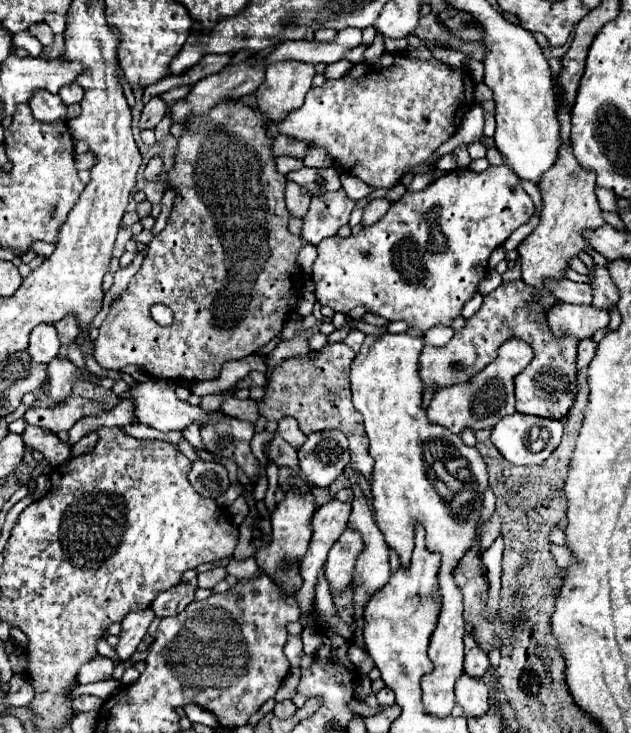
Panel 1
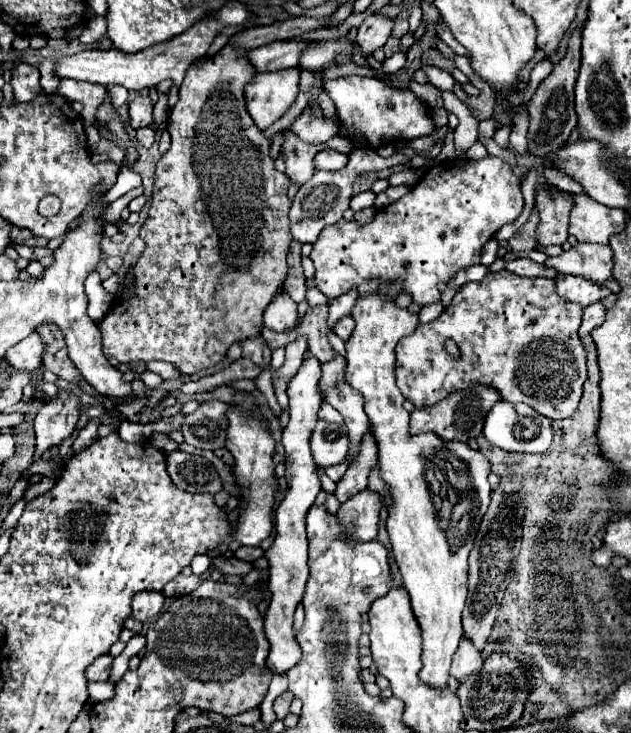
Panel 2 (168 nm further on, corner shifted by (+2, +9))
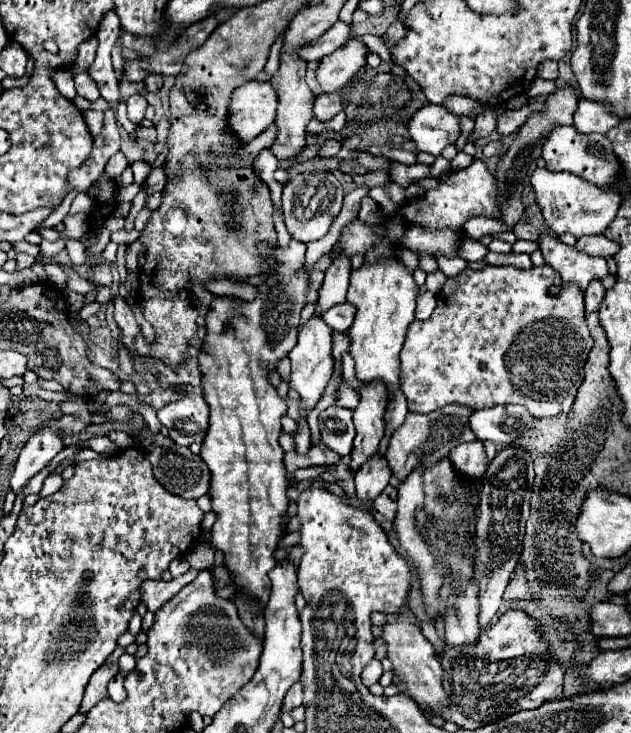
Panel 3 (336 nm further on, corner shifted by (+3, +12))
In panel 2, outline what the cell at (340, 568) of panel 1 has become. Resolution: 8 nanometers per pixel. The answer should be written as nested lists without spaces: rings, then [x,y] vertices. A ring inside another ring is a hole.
[[[368,489],[360,491],[352,499],[348,499],[338,509],[338,523],[354,541],[370,541],[376,539],[378,533],[378,513],[380,513],[380,499],[378,493]]]

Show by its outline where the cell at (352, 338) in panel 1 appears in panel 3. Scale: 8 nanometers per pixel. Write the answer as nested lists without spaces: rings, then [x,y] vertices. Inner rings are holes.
[[[343,302],[343,304],[337,304],[333,308],[329,308],[327,312],[323,312],[321,316],[333,330],[337,332],[347,332],[353,324],[353,318],[355,318],[355,306],[349,304],[349,302]]]

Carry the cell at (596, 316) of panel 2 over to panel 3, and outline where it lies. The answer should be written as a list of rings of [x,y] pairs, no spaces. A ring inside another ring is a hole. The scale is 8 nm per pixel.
[[[593,280],[589,284],[589,288],[585,290],[585,312],[595,312],[603,300],[603,294],[605,294],[605,288],[599,280]]]

